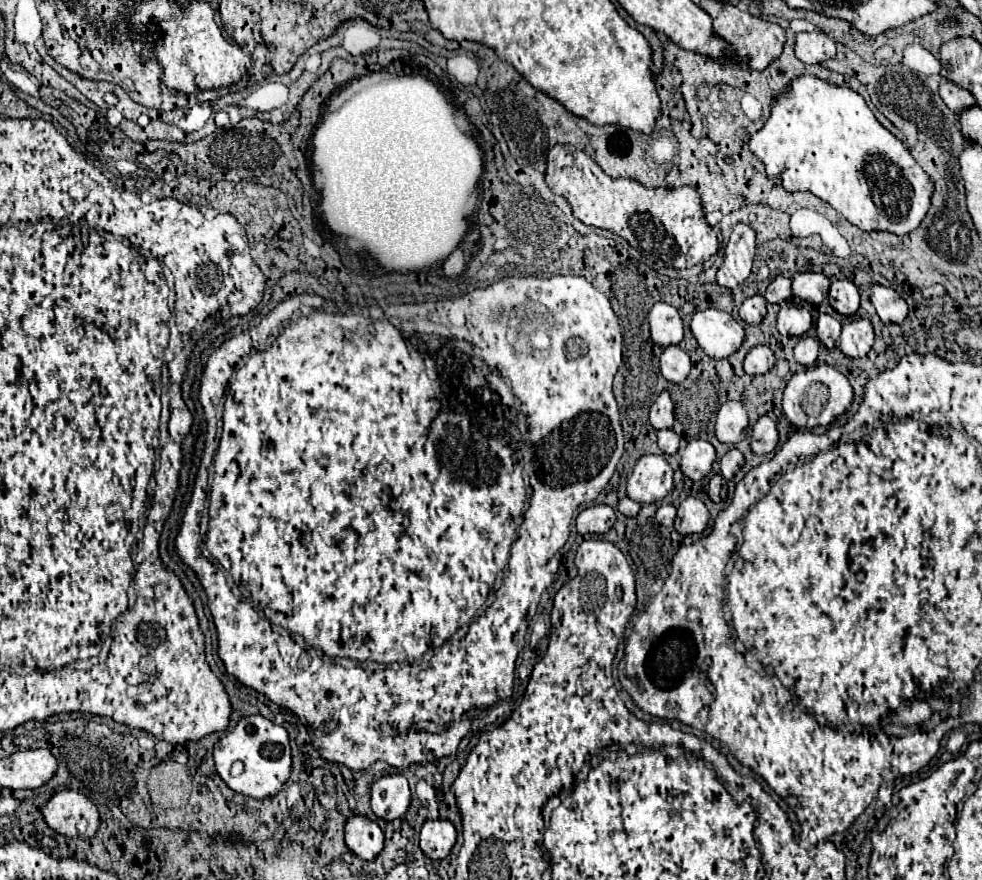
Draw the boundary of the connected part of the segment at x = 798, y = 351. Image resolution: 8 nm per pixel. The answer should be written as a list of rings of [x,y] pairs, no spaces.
[[[801,337],[795,345],[795,361],[801,365],[813,365],[817,361],[819,345],[821,343],[815,337]]]

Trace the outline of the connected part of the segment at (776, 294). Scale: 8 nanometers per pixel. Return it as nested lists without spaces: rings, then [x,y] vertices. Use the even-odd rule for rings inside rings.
[[[781,275],[775,277],[765,291],[765,299],[769,303],[783,303],[789,297],[791,297],[791,279],[781,277]]]

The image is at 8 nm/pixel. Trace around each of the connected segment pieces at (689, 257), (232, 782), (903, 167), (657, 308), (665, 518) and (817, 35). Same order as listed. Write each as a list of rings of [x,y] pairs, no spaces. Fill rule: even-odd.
[[[555,145],[547,155],[545,181],[563,195],[577,219],[623,237],[647,261],[659,267],[685,269],[717,253],[717,235],[705,219],[701,197],[693,187],[645,187],[635,179],[609,177],[591,157],[573,145]]]
[[[249,715],[237,721],[237,725],[223,735],[213,749],[213,761],[219,777],[231,787],[235,793],[249,795],[253,799],[265,799],[277,795],[291,771],[291,747],[289,735],[283,727],[261,715]],[[235,761],[243,761],[243,773],[231,775],[229,769]]]
[[[811,75],[791,79],[789,87],[777,93],[765,125],[751,135],[749,149],[761,159],[771,179],[781,179],[783,189],[811,191],[859,229],[905,235],[921,223],[929,209],[933,191],[929,175],[917,165],[905,145],[875,119],[865,99],[849,87],[831,85],[823,79],[813,79]]]
[[[655,303],[647,319],[649,319],[653,343],[667,347],[667,345],[677,345],[683,339],[683,321],[673,305]]]
[[[663,503],[657,509],[657,521],[665,527],[673,527],[673,519],[675,519],[675,507],[669,505],[669,503]]]
[[[823,31],[797,33],[795,55],[803,63],[823,63],[835,55],[835,41]]]

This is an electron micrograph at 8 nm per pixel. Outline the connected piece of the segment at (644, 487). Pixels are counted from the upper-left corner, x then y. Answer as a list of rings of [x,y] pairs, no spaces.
[[[643,455],[627,479],[627,495],[645,505],[661,501],[673,489],[673,469],[663,455]]]

